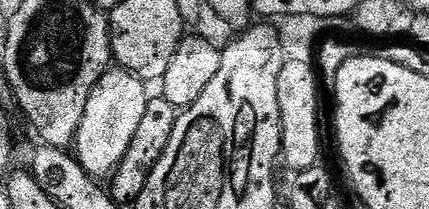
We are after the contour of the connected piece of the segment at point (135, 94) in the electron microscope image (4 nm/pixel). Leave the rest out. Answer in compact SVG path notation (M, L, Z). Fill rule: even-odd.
M117 66L111 67L109 72L102 75L100 82L96 82L90 92L88 106L84 106L84 118L72 145L73 155L88 175L106 178L118 169L144 118L144 106L148 99L146 88L139 76L133 76L128 70Z

